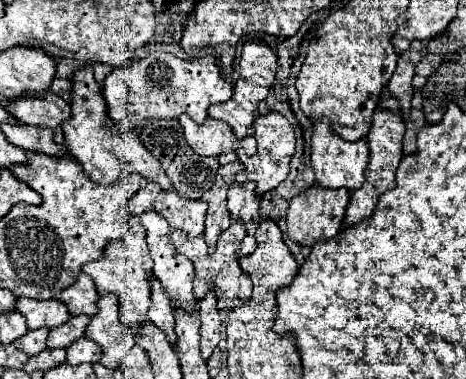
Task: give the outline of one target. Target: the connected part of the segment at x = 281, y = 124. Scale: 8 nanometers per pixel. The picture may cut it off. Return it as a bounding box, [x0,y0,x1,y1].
[245,113,295,197]

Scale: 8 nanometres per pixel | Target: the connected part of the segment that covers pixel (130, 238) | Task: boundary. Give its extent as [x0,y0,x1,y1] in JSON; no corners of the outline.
[83,225,153,331]

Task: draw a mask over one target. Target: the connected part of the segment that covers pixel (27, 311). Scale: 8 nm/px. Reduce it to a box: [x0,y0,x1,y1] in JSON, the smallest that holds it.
[17,297,71,329]

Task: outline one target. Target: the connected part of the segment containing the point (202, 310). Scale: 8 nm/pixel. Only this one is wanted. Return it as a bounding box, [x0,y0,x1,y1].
[199,293,221,361]

